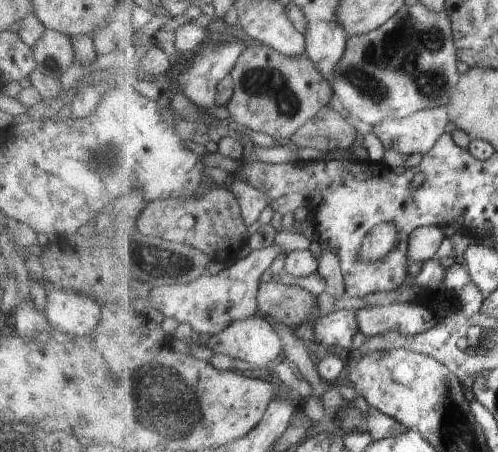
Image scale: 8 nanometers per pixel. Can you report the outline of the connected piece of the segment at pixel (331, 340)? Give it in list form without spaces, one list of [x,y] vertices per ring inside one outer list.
[[[341,309],[327,315],[320,314],[313,322],[315,340],[323,346],[350,348],[357,332],[361,332],[358,314],[353,309]]]

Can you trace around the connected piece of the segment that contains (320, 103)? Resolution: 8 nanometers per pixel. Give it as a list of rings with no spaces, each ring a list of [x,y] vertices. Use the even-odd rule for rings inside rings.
[[[263,43],[248,46],[231,71],[234,95],[226,106],[234,125],[263,132],[274,139],[290,138],[326,106],[333,86],[308,56],[290,57]]]

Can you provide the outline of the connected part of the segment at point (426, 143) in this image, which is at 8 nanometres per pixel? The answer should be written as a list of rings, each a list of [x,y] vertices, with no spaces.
[[[447,106],[417,111],[402,119],[385,119],[372,132],[385,149],[392,148],[405,156],[429,153],[445,132],[450,121]]]

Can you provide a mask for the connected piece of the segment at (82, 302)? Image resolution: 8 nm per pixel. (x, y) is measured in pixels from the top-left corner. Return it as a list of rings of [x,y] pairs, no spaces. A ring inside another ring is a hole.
[[[56,288],[46,295],[42,312],[49,330],[71,336],[86,335],[99,322],[100,305],[89,296]]]

